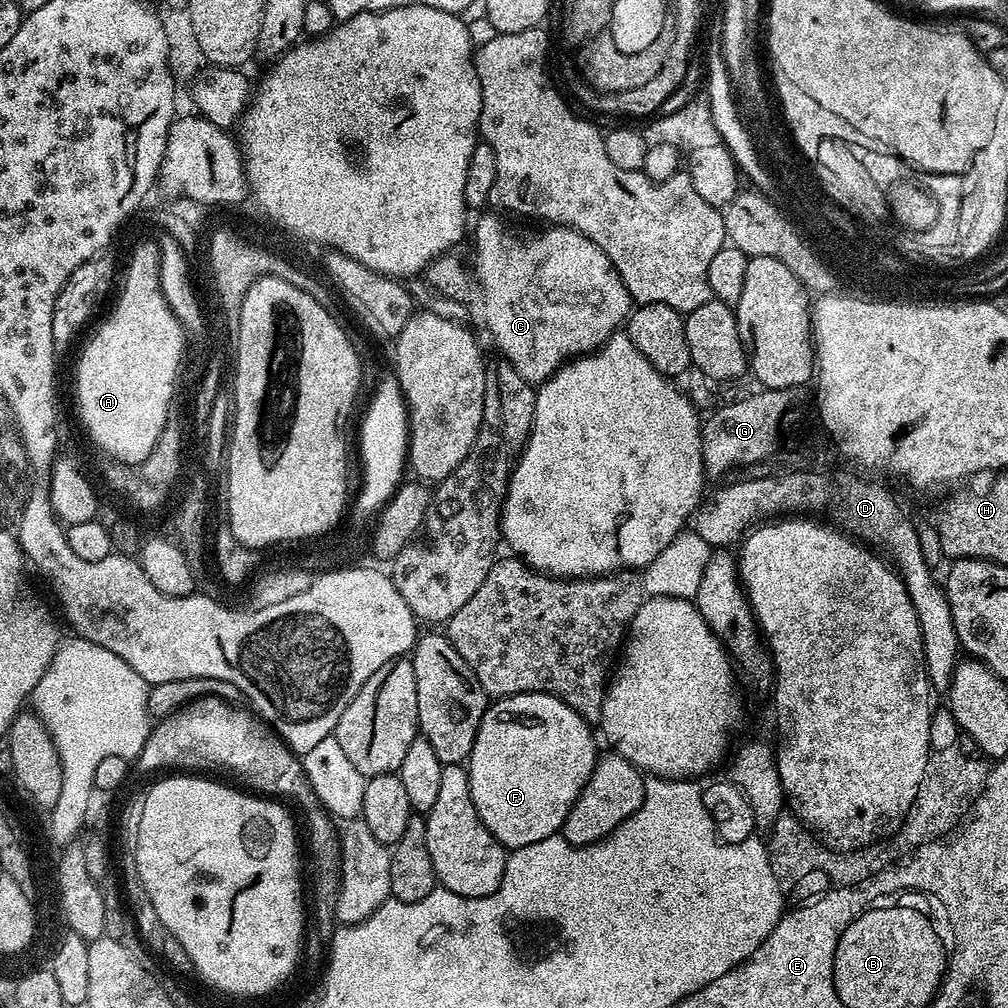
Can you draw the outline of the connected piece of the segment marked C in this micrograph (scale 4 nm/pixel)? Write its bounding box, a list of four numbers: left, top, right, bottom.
[474,216,634,386]

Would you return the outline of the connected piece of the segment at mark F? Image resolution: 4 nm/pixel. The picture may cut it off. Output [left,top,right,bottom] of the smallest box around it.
[466,692,598,849]

